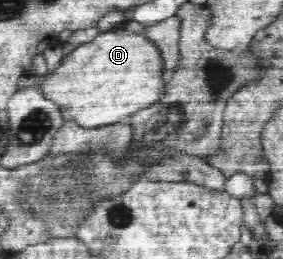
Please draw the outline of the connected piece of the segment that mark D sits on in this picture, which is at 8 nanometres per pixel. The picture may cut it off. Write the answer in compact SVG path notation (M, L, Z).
M126 29L100 32L90 42L82 43L77 48L71 47L60 66L43 77L43 81L39 81L39 91L45 98L59 105L63 120L78 122L79 126L88 129L129 119L131 114L161 100L166 94L166 85L169 84L166 79L165 59L157 43L148 39L146 35L129 32Z

